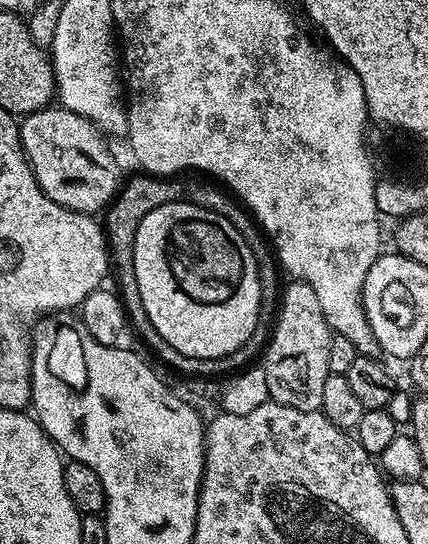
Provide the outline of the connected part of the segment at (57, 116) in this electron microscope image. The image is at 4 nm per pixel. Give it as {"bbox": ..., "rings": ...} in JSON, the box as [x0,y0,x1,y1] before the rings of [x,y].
{"bbox":[20,106,120,214],"rings":[[[47,106],[21,117],[20,131],[30,169],[52,202],[74,212],[98,214],[114,199],[120,187],[118,160],[110,153],[107,137],[98,125],[67,108]]]}

